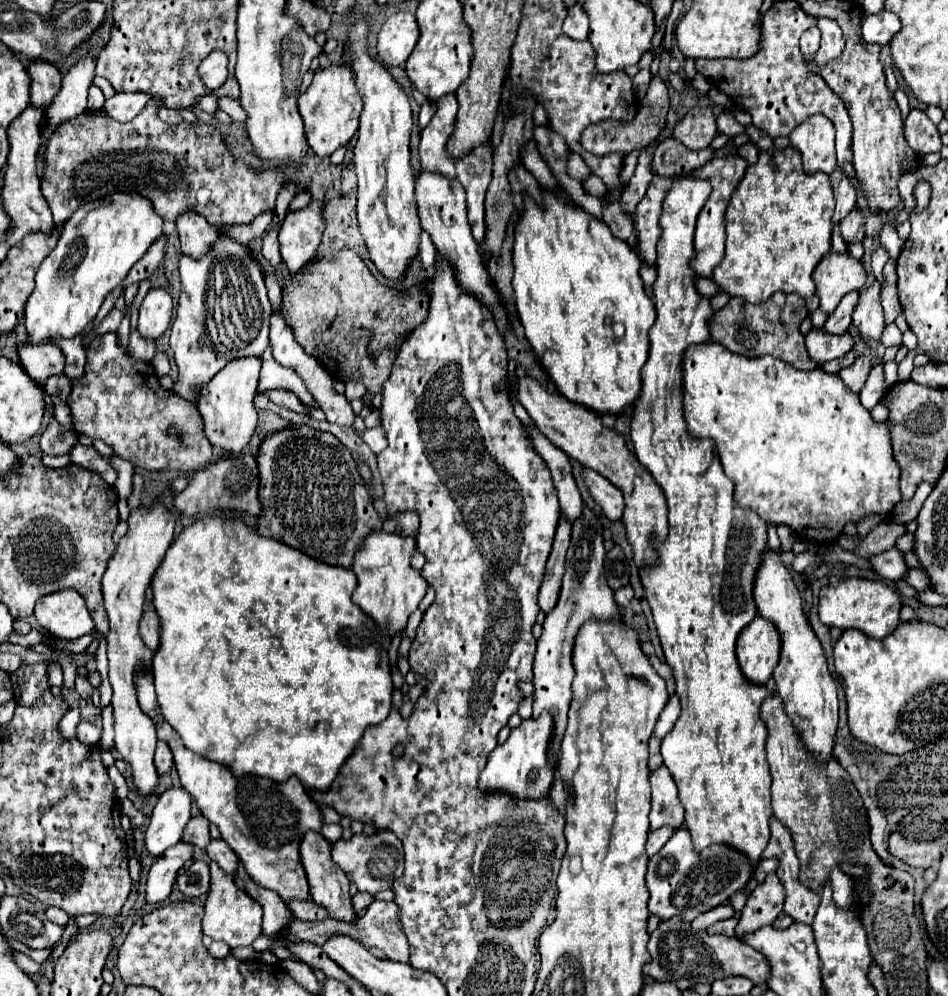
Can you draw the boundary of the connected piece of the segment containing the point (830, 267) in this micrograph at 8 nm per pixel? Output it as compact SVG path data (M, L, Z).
M830 249L816 265L812 279L816 283L816 295L820 297L820 309L832 313L846 293L864 285L864 267L848 253Z

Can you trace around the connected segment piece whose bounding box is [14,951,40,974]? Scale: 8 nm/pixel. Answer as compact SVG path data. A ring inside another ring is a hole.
M14 951L14 960L18 966L28 974L34 974L40 969L40 965L23 953Z

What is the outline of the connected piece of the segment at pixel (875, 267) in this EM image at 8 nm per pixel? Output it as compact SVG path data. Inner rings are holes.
M880 245L872 255L871 267L875 277L878 277L880 283L884 281L882 271L889 258L890 256L883 245Z

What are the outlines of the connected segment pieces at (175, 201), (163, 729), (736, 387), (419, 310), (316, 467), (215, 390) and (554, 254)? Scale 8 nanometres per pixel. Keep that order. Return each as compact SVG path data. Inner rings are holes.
M148 103L142 113L134 117L124 129L100 111L86 111L74 121L58 127L58 133L54 133L50 145L46 147L44 159L46 167L42 177L42 195L46 195L46 201L54 215L54 223L58 227L70 217L70 213L74 213L74 209L84 203L96 201L98 197L106 197L110 193L132 191L150 197L154 211L166 221L176 221L176 217L184 209L198 209L198 213L204 215L210 225L214 225L218 231L224 231L230 225L248 225L256 215L272 211L276 195L284 185L284 173L280 169L256 171L252 165L236 161L214 125L192 125L188 121L184 121L182 125L168 125L160 121L156 103Z
M138 673L136 689L142 711L152 719L156 717L158 739L166 741L174 755L174 765L182 789L192 795L200 813L220 829L222 839L240 857L250 877L254 877L254 881L258 881L262 887L276 891L286 901L308 899L310 893L306 873L300 861L300 841L308 831L320 831L322 811L308 797L306 787L296 777L290 777L284 783L276 783L256 775L240 775L236 779L226 765L190 753L182 745L178 733L174 733L174 729L170 729L170 725L162 721L162 713L158 711L158 701L154 693L152 673Z
M714 341L696 345L696 347L692 345L688 349L688 353L684 355L684 371L682 373L684 373L684 417L688 423L690 435L710 437L716 441L724 471L736 483L736 501L740 505L752 507L764 521L776 523L776 525L788 525L802 539L826 543L826 541L836 541L842 535L842 529L846 523L858 523L868 515L880 515L882 519L888 519L892 509L898 505L898 501L900 501L900 485L898 485L900 467L894 461L888 423L876 423L872 419L870 411L862 407L858 393L852 393L838 375L826 373L822 369L798 371L792 365L786 365L782 359L776 359L776 357L756 357L756 359L738 357L738 355L726 351L724 345L718 345Z
M342 249L330 257L320 257L318 261L312 261L310 265L302 267L298 273L290 275L284 281L282 317L292 327L296 343L300 343L300 347L308 355L316 357L324 365L324 369L338 381L348 381L348 379L362 381L368 387L366 399L370 401L376 395L376 391L382 389L382 383L390 375L390 369L396 357L396 349L392 349L394 341L396 339L404 341L410 335L410 331L414 331L426 319L426 313L428 313L430 299L424 293L424 289L414 287L410 293L400 297L398 295L400 295L398 291L380 285L376 277L370 275L368 267L358 257L358 253L354 253L352 249ZM368 345L372 345L376 353L374 361L368 357Z
M286 427L284 431L270 435L260 445L258 469L262 501L262 513L258 517L260 535L278 539L316 561L350 569L354 553L362 547L364 539L372 531L382 529L382 519L374 511L372 497L356 471L356 463L352 461L350 449L344 447L330 433L322 433L310 427Z
M242 357L238 361L232 361L210 379L210 385L206 385L206 393L202 393L202 401L198 401L198 411L204 419L204 433L220 451L240 453L248 445L256 429L258 415L254 409L254 397L260 365L262 359L258 357Z
M544 189L544 209L540 209L534 201L524 197L526 201L526 213L520 217L516 225L516 243L514 243L514 295L516 295L516 309L518 309L518 319L524 327L524 335L530 341L540 365L546 369L548 377L554 381L558 393L566 397L572 403L578 403L586 409L592 409L596 413L612 413L612 415L622 415L626 407L634 407L636 401L640 399L640 389L642 389L642 379L640 379L640 369L644 367L650 351L650 339L648 331L656 321L656 309L652 299L644 293L642 279L638 275L640 269L640 257L630 249L628 243L618 241L616 237L610 237L610 229L606 229L606 223L600 223L592 215L584 213L582 207L568 207L554 193L546 193Z

